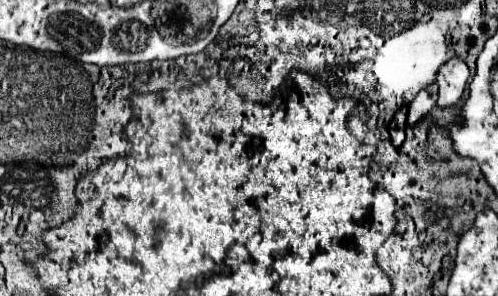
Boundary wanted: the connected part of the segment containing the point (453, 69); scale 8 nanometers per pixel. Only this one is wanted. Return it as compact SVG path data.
M451 58L441 66L437 72L437 86L439 86L439 100L441 108L453 106L461 100L465 84L469 78L469 68L463 58Z

